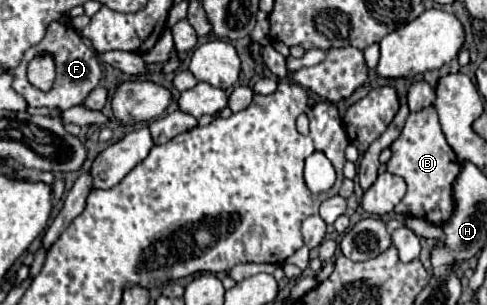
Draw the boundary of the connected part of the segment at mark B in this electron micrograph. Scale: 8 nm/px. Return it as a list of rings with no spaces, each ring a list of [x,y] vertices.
[[[428,107],[422,109],[420,113],[410,113],[400,137],[390,145],[390,149],[392,157],[386,163],[388,171],[404,177],[404,181],[408,183],[406,197],[400,201],[400,205],[396,205],[394,213],[422,217],[434,225],[442,225],[452,215],[454,209],[452,183],[460,173],[460,163],[452,147],[446,143],[446,137],[436,117],[436,109]]]

